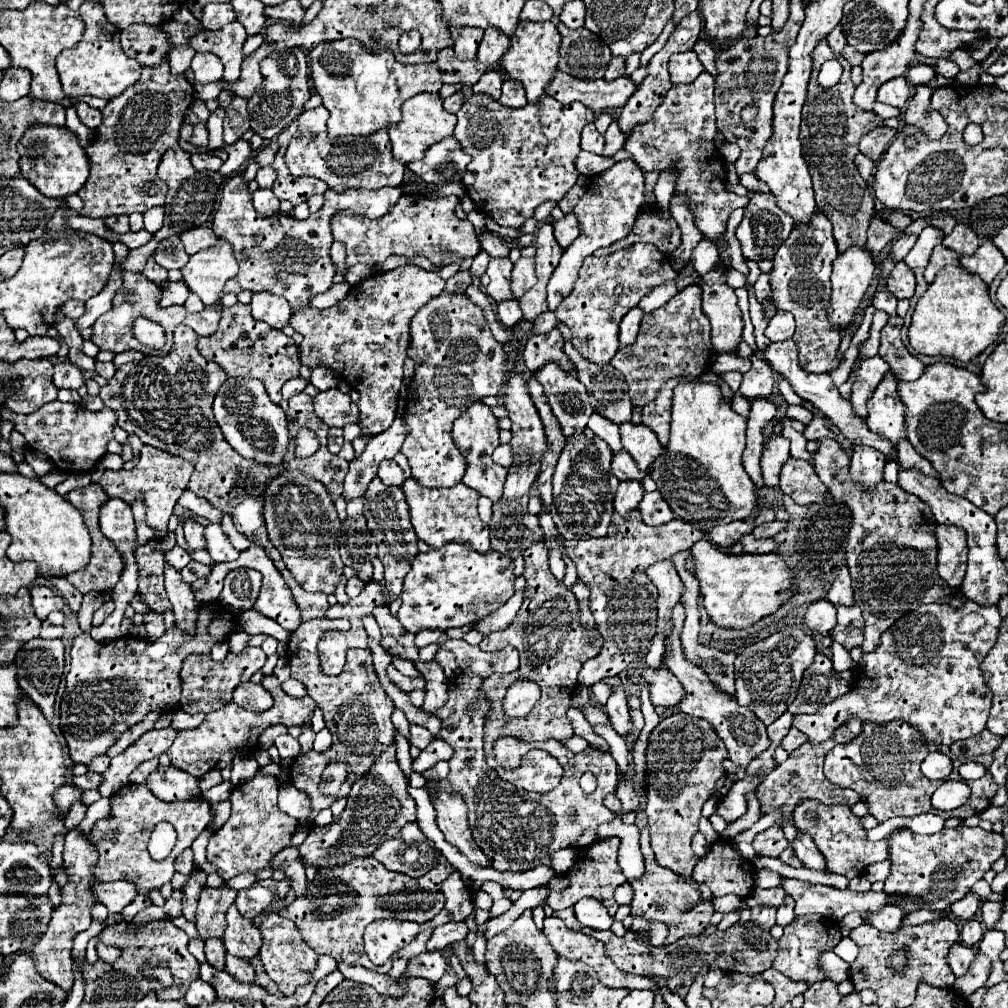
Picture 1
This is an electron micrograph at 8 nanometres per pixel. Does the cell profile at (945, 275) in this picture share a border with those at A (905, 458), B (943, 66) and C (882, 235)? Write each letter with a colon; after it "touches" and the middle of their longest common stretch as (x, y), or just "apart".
A: apart
B: apart
C: apart

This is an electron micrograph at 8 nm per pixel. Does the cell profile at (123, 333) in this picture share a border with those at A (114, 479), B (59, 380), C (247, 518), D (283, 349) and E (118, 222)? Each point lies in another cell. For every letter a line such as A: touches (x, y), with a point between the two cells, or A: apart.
A: apart
B: apart
C: touches (173, 339)
D: touches (217, 325)
E: apart

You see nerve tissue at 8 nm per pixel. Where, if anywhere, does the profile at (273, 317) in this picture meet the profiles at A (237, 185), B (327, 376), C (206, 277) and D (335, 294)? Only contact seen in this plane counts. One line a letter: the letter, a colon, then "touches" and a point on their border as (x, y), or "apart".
A: touches (276, 294)
B: apart
C: apart
D: apart

